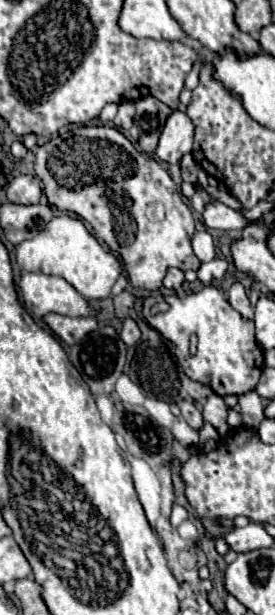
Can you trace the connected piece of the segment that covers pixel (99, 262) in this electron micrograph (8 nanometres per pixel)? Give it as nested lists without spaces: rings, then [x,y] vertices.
[[[62,214],[52,218],[48,226],[30,240],[24,240],[16,246],[16,260],[28,272],[42,272],[64,278],[74,286],[86,300],[102,300],[110,296],[110,290],[118,276],[122,274],[120,260],[108,252],[82,224],[80,218]]]

